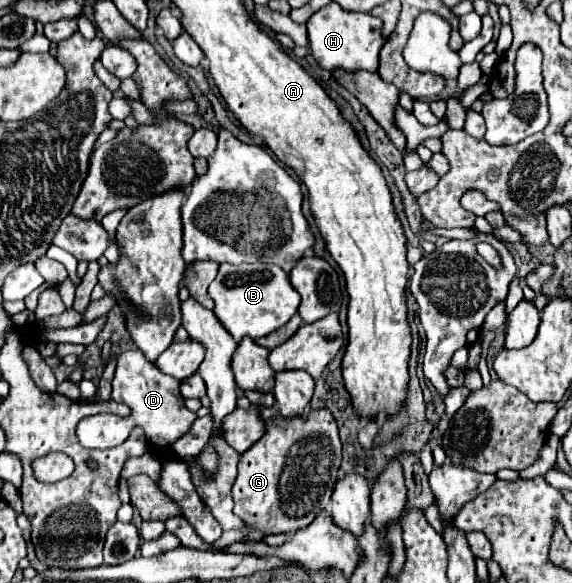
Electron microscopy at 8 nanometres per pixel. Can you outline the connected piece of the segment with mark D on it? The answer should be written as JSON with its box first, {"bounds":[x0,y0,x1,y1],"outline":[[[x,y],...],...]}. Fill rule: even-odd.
{"bounds":[102,350,198,460],"outline":[[[128,350],[128,352],[122,352],[122,354],[118,356],[116,374],[114,374],[114,380],[112,380],[112,398],[114,398],[116,402],[126,404],[126,406],[132,410],[132,414],[128,417],[119,417],[109,413],[102,414],[108,414],[108,416],[110,416],[110,422],[112,422],[114,418],[132,418],[134,426],[142,426],[142,430],[144,430],[144,434],[146,434],[146,440],[148,440],[152,452],[154,452],[160,460],[172,460],[172,456],[174,456],[174,444],[176,444],[184,434],[188,434],[188,430],[192,428],[194,420],[198,418],[194,412],[190,412],[190,410],[184,406],[184,398],[182,398],[182,394],[180,394],[180,382],[178,382],[176,378],[170,378],[170,376],[162,374],[162,372],[156,368],[156,364],[148,362],[148,360],[142,356],[140,350]]]}

